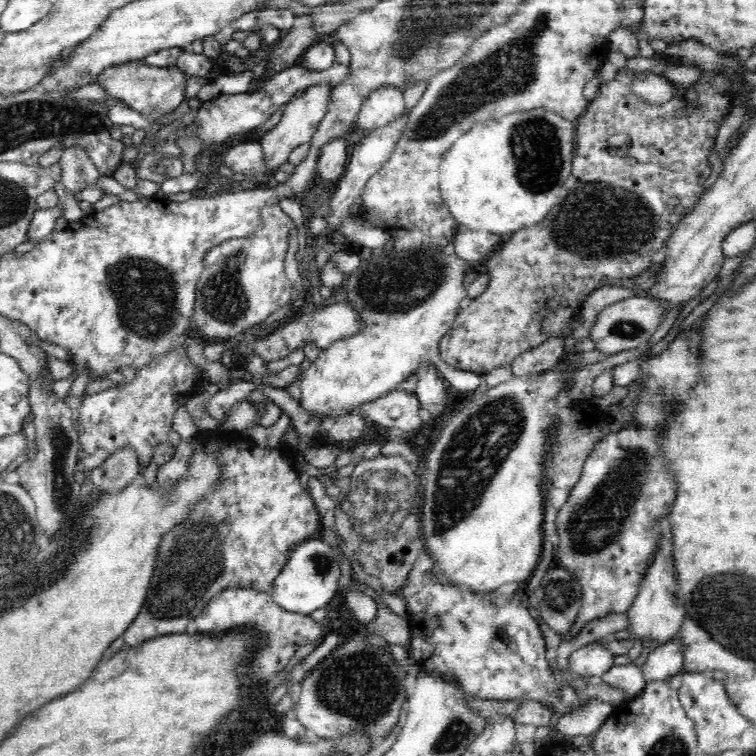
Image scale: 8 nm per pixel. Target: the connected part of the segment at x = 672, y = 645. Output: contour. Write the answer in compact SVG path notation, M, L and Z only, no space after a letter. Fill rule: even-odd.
M676 636L662 642L650 654L642 666L646 680L670 680L672 676L684 672L684 642Z

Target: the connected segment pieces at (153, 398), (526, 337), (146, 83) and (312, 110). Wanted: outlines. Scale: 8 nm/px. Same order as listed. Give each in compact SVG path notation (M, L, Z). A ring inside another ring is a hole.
M176 344L172 352L166 356L160 356L136 374L136 380L132 384L126 384L122 378L118 378L118 388L100 390L94 396L84 396L82 406L78 412L78 418L82 420L84 432L80 434L80 462L94 470L98 468L114 450L122 450L124 446L132 446L138 452L138 462L142 468L148 468L150 462L154 462L154 454L160 446L176 448L182 438L172 432L172 416L178 406L174 406L174 400L178 396L190 398L194 396L200 386L204 386L208 380L204 372L200 372L190 360L184 344Z
M722 54L722 58L720 58L718 64L720 64L720 66L718 66L716 70L704 70L704 68L700 66L700 78L698 78L694 84L680 86L680 84L668 82L670 88L672 88L672 100L670 100L670 102L660 102L660 104L656 104L656 102L652 104L652 102L640 98L638 94L634 94L632 82L636 82L636 78L644 78L644 76L648 76L648 74L640 74L640 72L636 72L636 70L620 70L614 80L610 80L610 82L600 82L598 98L592 100L592 102L586 106L586 112L574 120L574 124L576 124L576 148L574 148L574 156L572 156L572 172L570 172L570 178L566 180L566 184L564 184L564 200L562 200L560 210L556 212L556 216L554 216L554 212L548 214L546 220L544 220L540 226L532 226L532 228L522 228L522 230L518 230L498 254L494 252L494 254L490 256L490 260L488 260L488 270L490 270L490 284L488 284L488 290L486 290L482 296L478 296L478 298L474 298L474 300L468 300L468 302L460 308L460 312L458 312L458 316L454 318L452 326L446 330L444 338L440 340L440 354L442 354L442 360L444 360L446 364L454 366L454 370L472 372L472 374L476 374L478 378L484 376L484 374L488 374L488 372L492 372L492 370L496 370L496 368L500 368L500 366L508 366L508 364L512 364L512 360L516 358L516 354L522 354L522 352L526 352L526 350L530 350L530 348L534 348L534 346L540 346L540 344L544 344L544 342L550 340L550 338L564 338L564 336L570 336L578 326L582 326L582 324L580 324L580 316L582 316L580 312L582 312L582 306L584 306L586 298L588 298L594 290L600 290L600 288L604 288L604 286L620 286L620 288L622 288L624 284L628 284L628 282L630 282L632 278L636 278L636 276L648 276L648 270L654 268L652 256L654 256L662 246L666 246L666 244L670 242L670 236L674 234L674 228L676 228L686 216L690 216L690 214L696 210L698 202L700 202L702 196L704 196L702 184L706 182L706 178L708 178L710 172L712 172L712 170L708 168L708 164L706 164L706 162L708 162L708 156L710 156L710 148L714 146L714 140L716 140L720 128L724 126L724 122L728 120L730 110L734 108L734 98L736 98L734 94L736 94L736 92L738 92L738 94L752 92L752 88L748 88L748 86L744 84L744 78L742 78L742 74L744 74L744 62L742 62L736 54L734 54L734 56ZM722 76L724 76L724 80L728 80L728 82L726 82L728 86L724 84L724 90L722 90L722 84L718 86L718 82L714 82L716 78L722 78Z
M130 60L126 64L106 66L98 78L100 78L100 86L110 96L122 100L128 108L140 112L150 122L154 122L156 118L162 118L166 114L172 114L184 102L184 90L190 80L190 76L186 72L182 72L178 68L178 64L170 66L170 68L158 68L158 66L146 64L144 60Z
M322 82L322 84L310 86L308 90L304 90L302 96L292 98L292 102L286 104L282 122L262 138L262 144L264 144L262 150L264 150L264 154L266 154L266 168L268 168L270 172L274 172L274 170L278 170L282 164L286 164L288 158L290 158L290 154L292 154L298 146L312 142L312 138L314 138L320 122L324 122L324 118L326 118L326 114L328 114L328 110L330 110L330 102L332 102L330 96L332 96L332 90L334 90L334 88L336 88L336 86L330 84L330 82L328 82L328 84Z

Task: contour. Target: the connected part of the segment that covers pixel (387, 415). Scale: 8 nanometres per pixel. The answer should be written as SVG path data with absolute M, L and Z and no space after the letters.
M396 388L390 394L364 404L358 408L358 414L366 416L372 422L378 422L384 428L396 428L402 432L416 432L422 426L420 420L420 400L414 392Z

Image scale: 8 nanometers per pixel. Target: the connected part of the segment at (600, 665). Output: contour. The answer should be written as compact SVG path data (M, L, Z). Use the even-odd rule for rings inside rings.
M596 640L570 656L570 672L580 678L604 676L612 666L616 666L614 658L616 656L606 648L606 642Z

